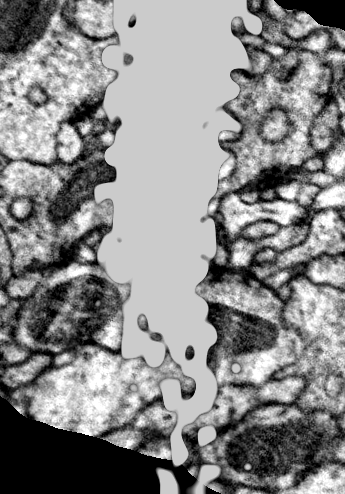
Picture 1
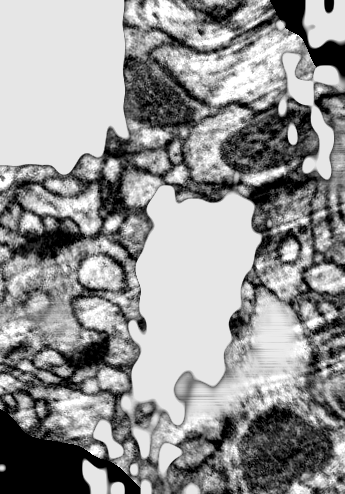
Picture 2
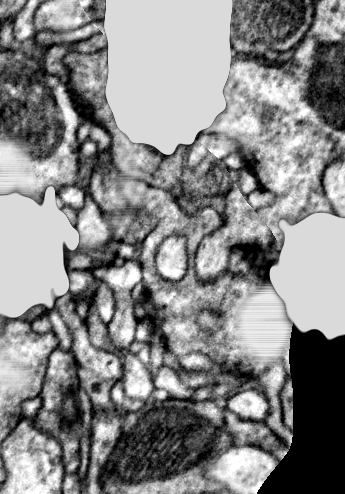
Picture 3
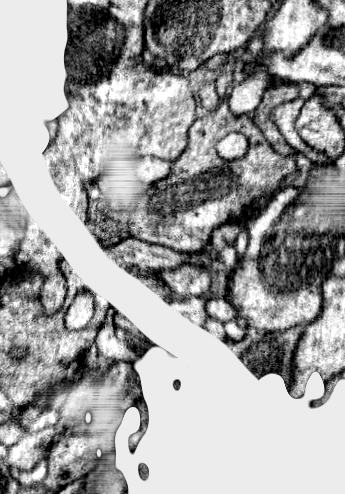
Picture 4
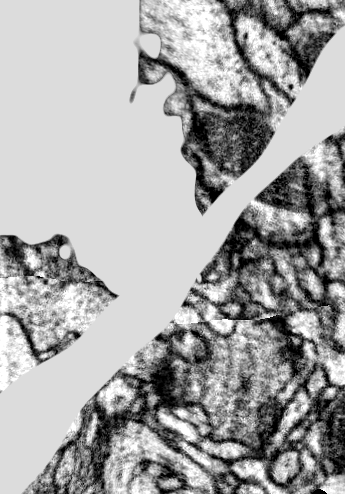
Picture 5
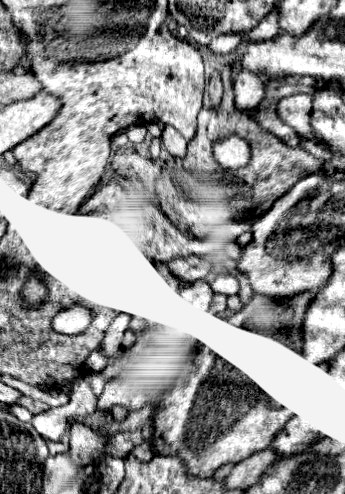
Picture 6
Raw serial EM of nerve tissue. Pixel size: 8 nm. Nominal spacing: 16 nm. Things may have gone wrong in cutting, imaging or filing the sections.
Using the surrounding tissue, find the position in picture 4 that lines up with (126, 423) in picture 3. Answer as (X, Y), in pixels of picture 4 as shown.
(13, 493)

